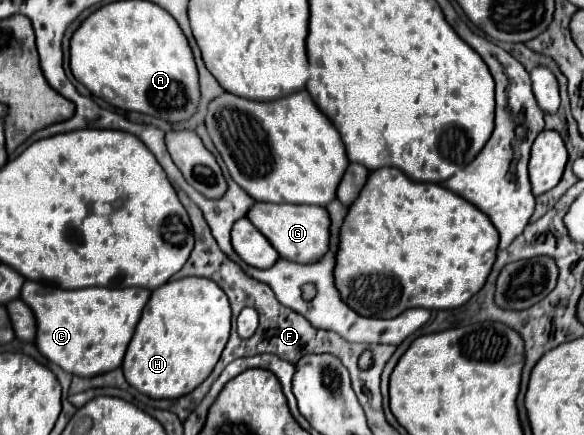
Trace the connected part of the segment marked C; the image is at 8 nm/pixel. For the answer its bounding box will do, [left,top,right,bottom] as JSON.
[21,281,149,377]

